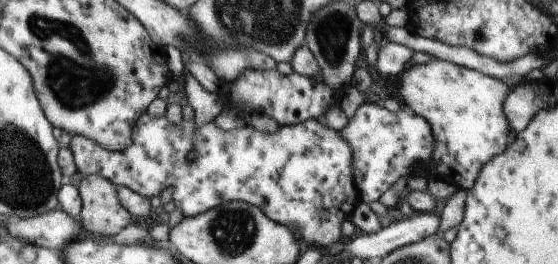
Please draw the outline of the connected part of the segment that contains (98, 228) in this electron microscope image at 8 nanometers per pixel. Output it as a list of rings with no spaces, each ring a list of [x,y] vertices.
[[[85,175],[78,187],[81,199],[81,223],[83,228],[95,235],[117,235],[133,222],[130,211],[123,207],[116,186],[100,175]]]

